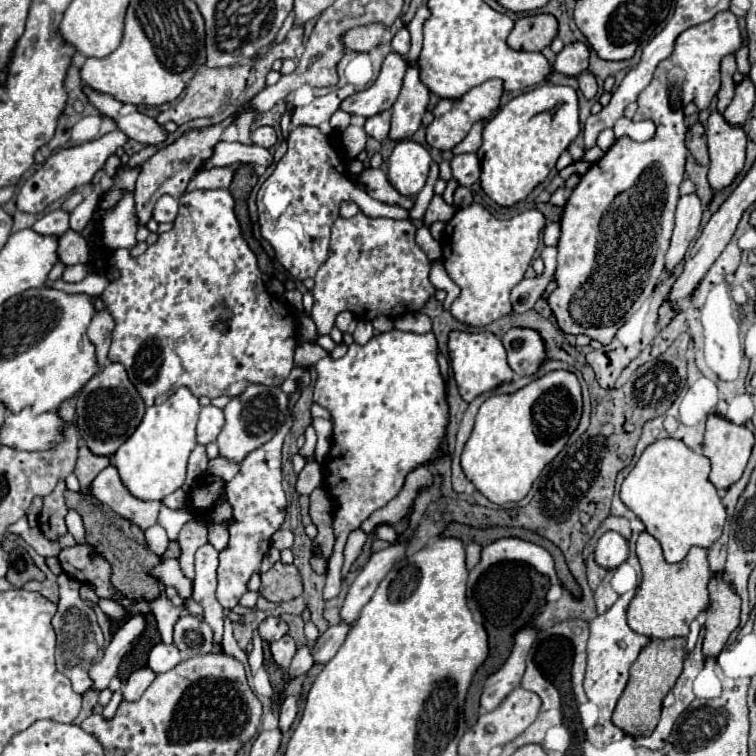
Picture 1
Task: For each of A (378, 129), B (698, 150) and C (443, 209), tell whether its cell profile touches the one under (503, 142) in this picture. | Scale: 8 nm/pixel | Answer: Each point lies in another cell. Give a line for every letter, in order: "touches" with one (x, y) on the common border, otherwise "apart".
A: apart
B: apart
C: apart

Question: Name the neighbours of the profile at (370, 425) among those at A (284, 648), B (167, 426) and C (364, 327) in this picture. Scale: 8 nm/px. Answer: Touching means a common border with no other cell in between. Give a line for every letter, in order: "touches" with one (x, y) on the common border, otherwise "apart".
A: apart
B: apart
C: touches (366, 342)

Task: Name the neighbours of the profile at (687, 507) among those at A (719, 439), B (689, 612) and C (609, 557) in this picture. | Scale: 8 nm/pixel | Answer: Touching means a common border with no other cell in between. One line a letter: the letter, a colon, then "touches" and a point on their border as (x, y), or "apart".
A: touches (709, 472)
B: touches (662, 550)
C: apart

